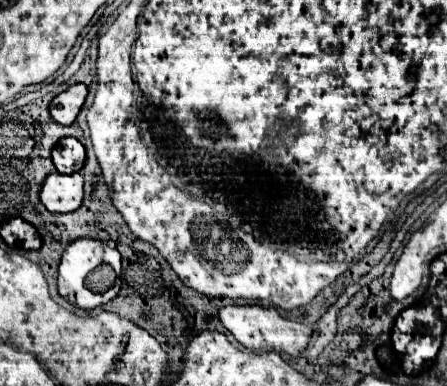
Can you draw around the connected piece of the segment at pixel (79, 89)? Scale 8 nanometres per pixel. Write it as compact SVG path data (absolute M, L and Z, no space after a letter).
M74 84L66 92L58 94L50 104L52 120L62 126L70 126L76 120L82 104L86 100L86 94L88 94L88 88L84 84Z

